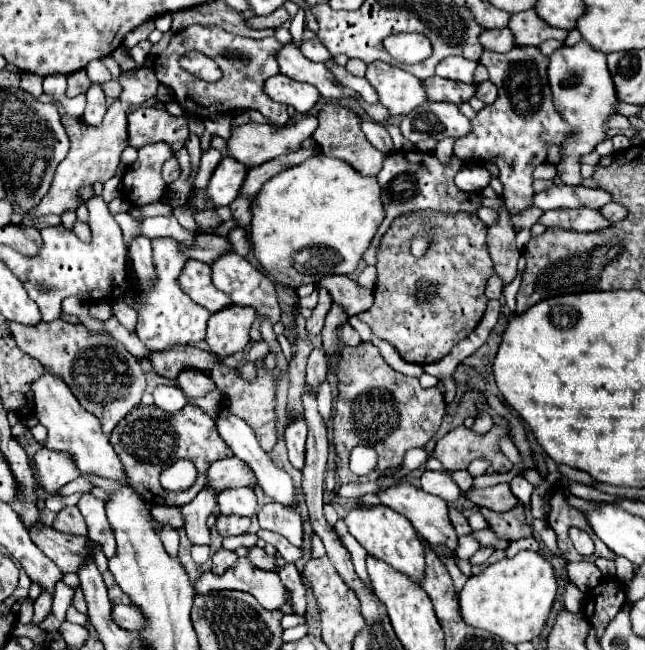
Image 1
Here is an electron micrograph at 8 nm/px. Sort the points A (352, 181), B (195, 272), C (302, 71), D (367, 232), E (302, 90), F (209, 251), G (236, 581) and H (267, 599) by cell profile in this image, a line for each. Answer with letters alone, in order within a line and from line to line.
A D
B
C
E
F
G H

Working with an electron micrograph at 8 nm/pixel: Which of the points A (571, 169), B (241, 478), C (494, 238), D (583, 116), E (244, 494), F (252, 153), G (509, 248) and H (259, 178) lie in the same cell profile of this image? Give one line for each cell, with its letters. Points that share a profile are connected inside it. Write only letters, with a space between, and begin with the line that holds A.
A D
B
C G
E
F
H

